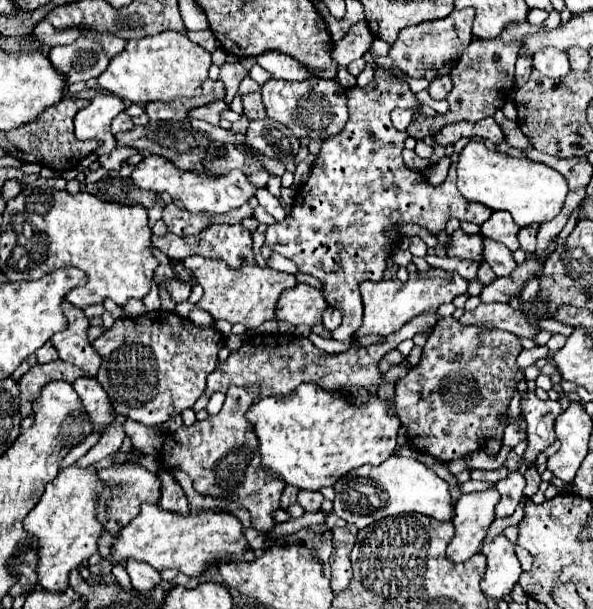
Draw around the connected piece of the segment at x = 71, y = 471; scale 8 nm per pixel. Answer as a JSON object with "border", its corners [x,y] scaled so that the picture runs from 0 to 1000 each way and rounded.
{"border":[[[128,764],[98,777],[98,783],[78,796],[78,806],[64,829],[44,846],[40,869],[51,875],[61,892],[64,908],[64,961],[81,974],[108,974],[115,967],[115,944],[125,931],[135,931],[142,918],[165,905],[165,882],[175,875],[175,865],[162,852],[162,823],[175,806],[175,793],[165,787],[165,777],[148,767],[145,773]]]}

